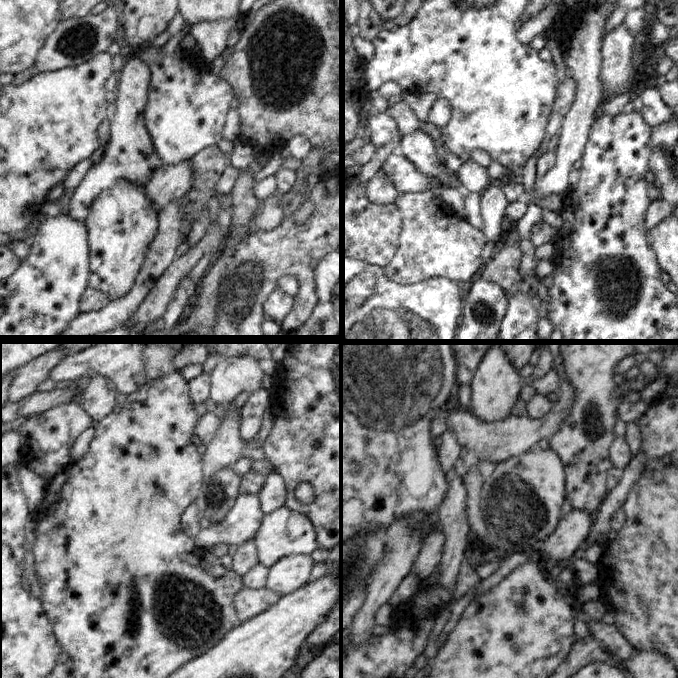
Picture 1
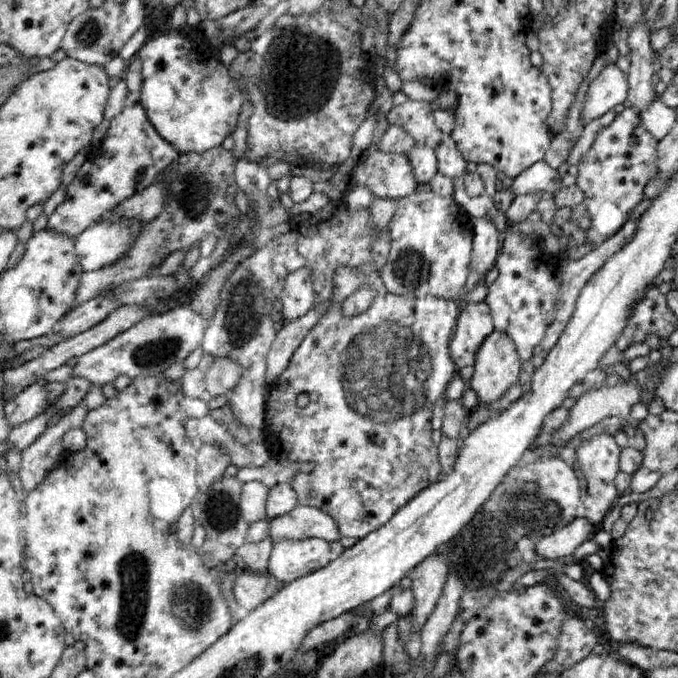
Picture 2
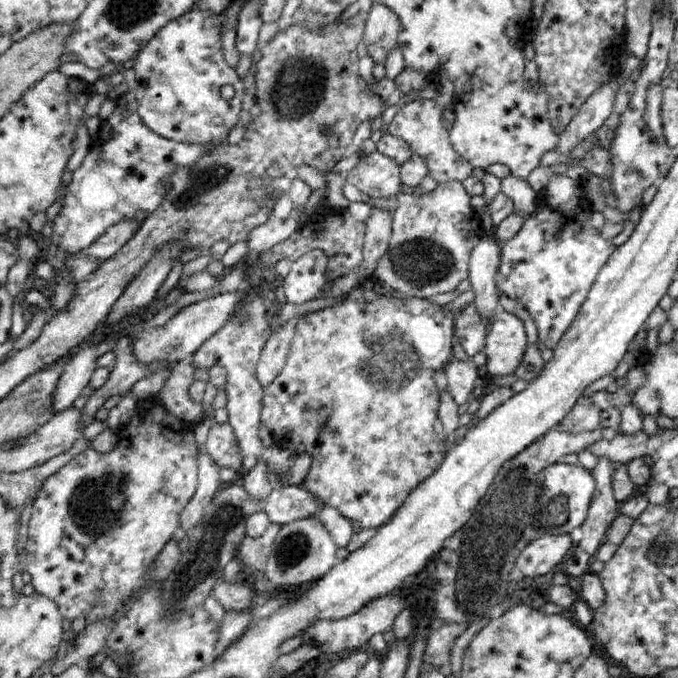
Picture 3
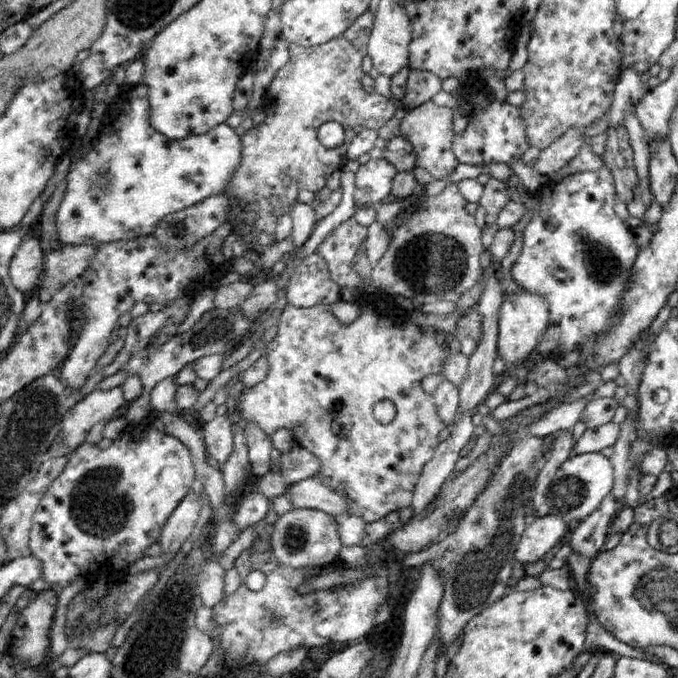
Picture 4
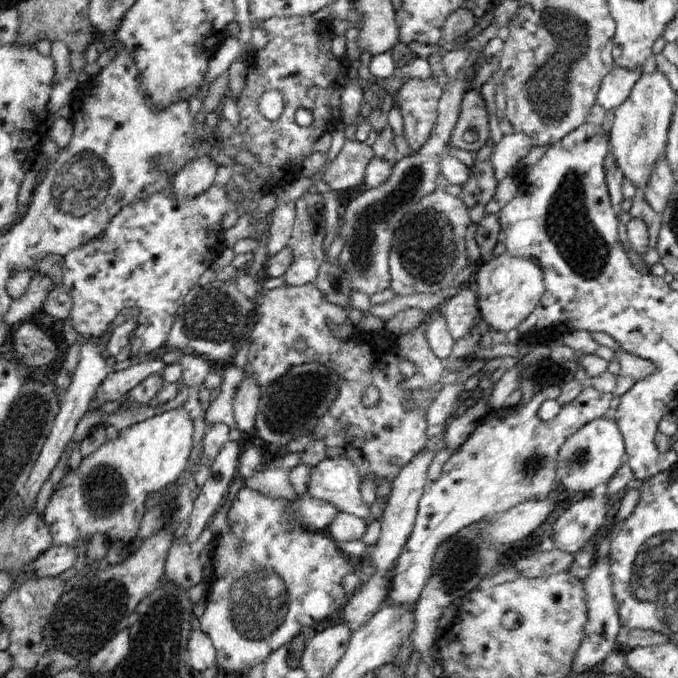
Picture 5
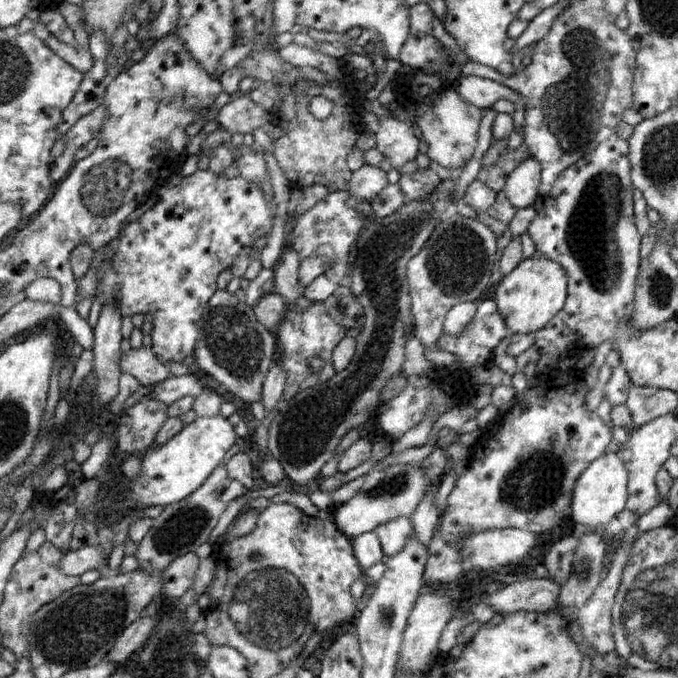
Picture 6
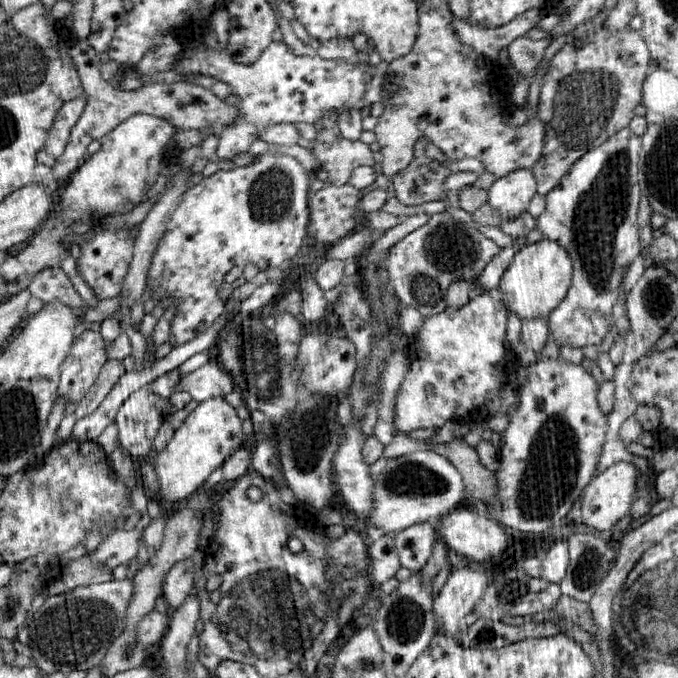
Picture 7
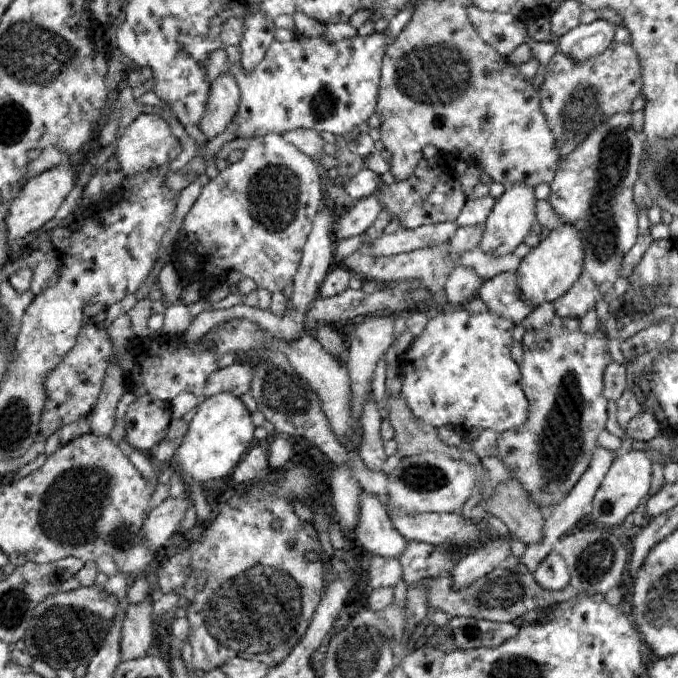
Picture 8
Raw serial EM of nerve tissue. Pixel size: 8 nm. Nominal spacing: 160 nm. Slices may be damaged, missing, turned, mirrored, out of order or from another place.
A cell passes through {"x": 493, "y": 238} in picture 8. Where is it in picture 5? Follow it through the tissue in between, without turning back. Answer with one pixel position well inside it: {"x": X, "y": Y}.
{"x": 512, "y": 150}

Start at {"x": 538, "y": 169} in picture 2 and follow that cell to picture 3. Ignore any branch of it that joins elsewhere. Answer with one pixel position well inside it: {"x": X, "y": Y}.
{"x": 549, "y": 266}

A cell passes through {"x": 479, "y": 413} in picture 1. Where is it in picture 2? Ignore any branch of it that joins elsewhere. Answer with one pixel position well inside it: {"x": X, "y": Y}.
{"x": 496, "y": 370}

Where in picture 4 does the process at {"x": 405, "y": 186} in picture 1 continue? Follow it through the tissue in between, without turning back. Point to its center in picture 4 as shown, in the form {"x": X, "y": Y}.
{"x": 374, "y": 182}

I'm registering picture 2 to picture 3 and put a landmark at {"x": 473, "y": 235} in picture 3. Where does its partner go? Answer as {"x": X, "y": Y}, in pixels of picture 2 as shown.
{"x": 473, "y": 239}

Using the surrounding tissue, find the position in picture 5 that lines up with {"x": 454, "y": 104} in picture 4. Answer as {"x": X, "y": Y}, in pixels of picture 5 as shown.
{"x": 434, "y": 81}

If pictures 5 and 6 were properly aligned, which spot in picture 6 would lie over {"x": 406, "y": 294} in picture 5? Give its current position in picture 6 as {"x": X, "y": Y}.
{"x": 425, "y": 305}

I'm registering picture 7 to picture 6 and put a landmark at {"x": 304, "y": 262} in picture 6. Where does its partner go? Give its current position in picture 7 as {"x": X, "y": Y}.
{"x": 309, "y": 252}

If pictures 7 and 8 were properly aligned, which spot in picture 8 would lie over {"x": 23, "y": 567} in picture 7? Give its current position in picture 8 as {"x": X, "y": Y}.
{"x": 18, "y": 569}

